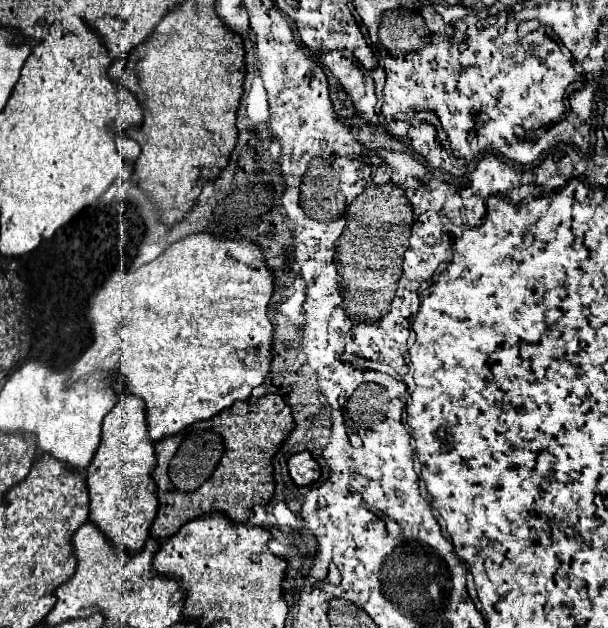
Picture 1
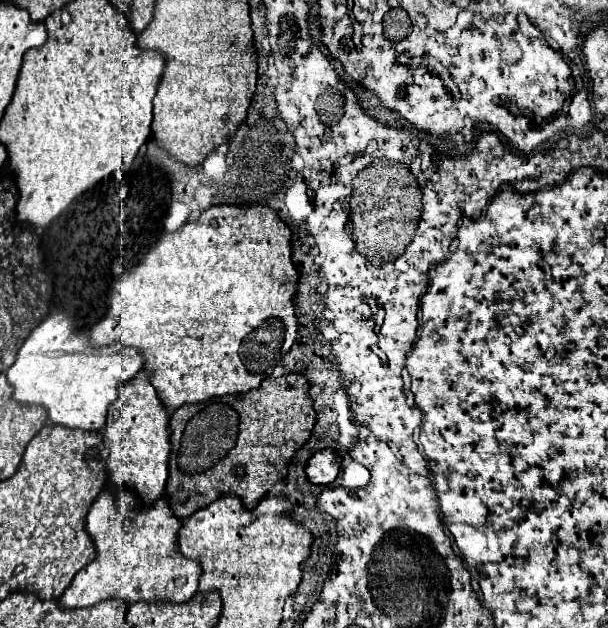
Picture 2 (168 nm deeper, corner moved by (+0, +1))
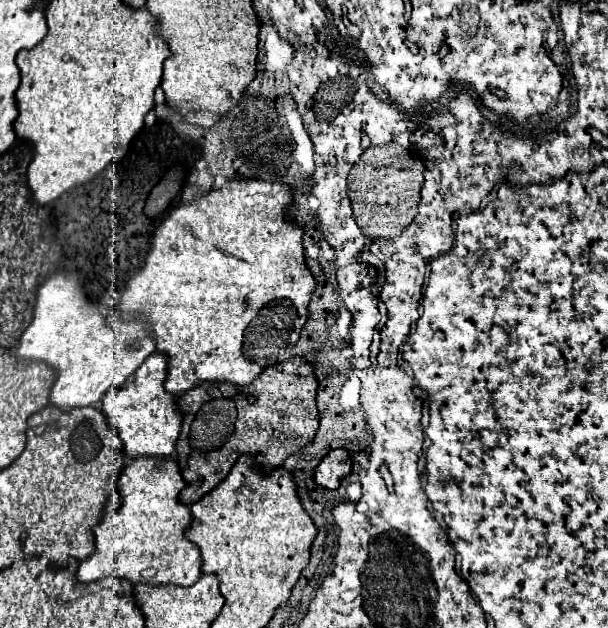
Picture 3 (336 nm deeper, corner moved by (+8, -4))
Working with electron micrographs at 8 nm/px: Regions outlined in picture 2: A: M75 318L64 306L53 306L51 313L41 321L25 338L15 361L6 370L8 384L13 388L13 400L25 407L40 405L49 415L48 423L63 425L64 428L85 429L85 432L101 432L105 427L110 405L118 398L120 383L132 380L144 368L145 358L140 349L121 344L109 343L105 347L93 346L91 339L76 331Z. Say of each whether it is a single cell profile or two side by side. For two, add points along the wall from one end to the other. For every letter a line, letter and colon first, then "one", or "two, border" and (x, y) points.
A: one

